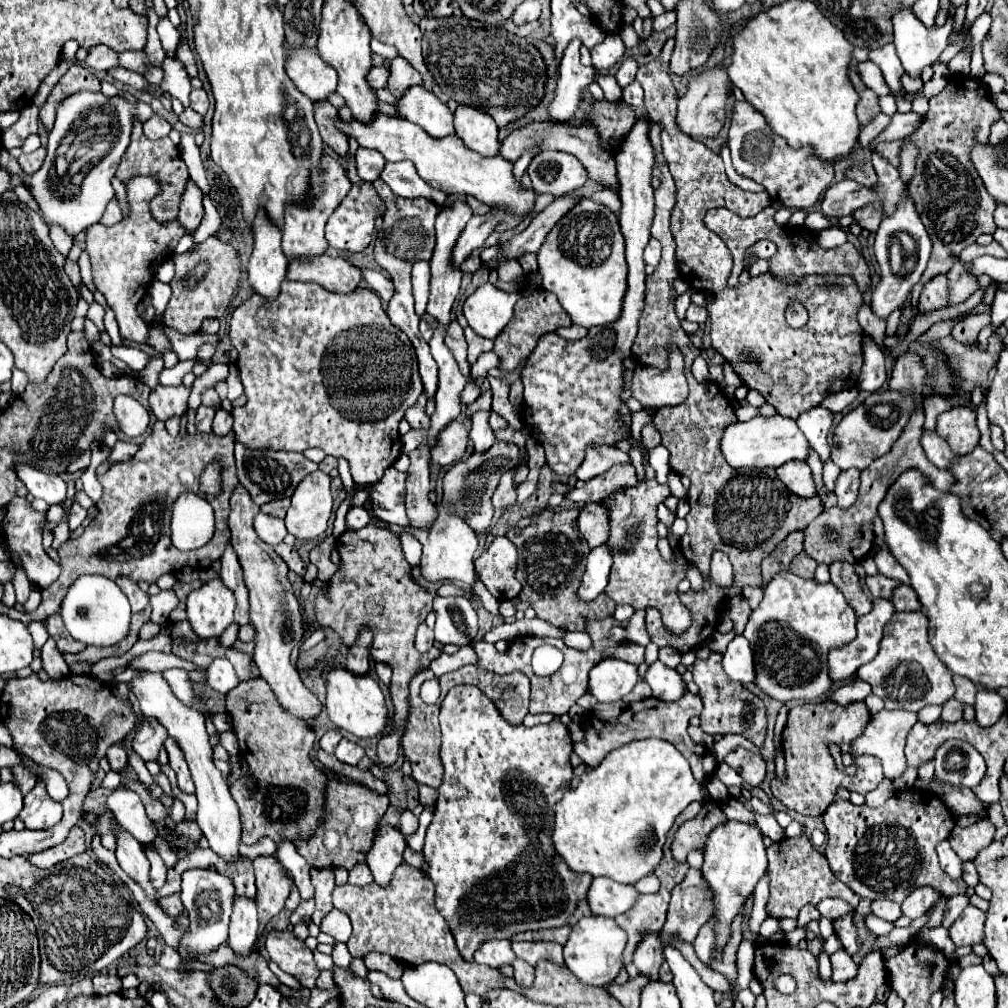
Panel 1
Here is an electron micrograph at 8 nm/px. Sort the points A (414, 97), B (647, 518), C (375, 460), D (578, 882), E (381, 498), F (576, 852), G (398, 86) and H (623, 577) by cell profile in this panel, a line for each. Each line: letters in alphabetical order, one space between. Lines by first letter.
A
B H
C
D
E
F
G

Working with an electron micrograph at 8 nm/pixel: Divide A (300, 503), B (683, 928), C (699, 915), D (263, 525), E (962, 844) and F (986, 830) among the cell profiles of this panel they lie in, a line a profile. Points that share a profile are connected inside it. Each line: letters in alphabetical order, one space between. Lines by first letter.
A
B C
D
E F

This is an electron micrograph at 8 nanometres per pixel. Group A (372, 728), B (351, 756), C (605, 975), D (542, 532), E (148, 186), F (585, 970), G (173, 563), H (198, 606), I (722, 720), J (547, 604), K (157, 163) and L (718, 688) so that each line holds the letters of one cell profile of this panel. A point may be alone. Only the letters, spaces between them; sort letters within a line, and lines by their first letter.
A
B
C F
D J
E
G
H
I L
K

